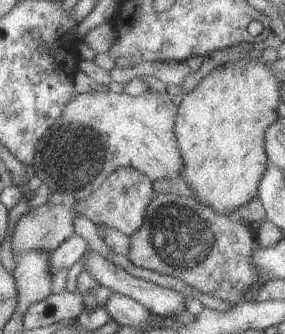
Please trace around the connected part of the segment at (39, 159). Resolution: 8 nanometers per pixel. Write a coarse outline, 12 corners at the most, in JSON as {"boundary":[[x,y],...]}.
{"boundary":[[78,93],[37,142],[51,192],[185,172],[172,93]]}

